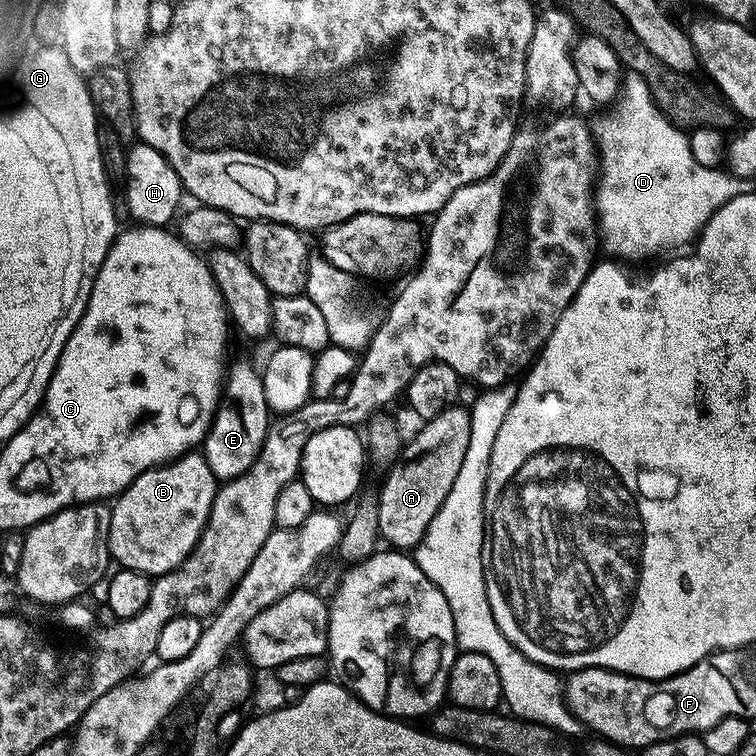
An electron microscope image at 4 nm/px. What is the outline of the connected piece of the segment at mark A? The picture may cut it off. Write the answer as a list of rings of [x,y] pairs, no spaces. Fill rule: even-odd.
[[[453,406],[419,426],[412,441],[409,444],[407,441],[395,457],[396,465],[389,470],[376,500],[380,539],[396,550],[415,549],[430,522],[434,522],[438,506],[446,502],[446,494],[450,494],[454,477],[462,470],[462,458],[470,442],[470,411],[467,407]]]

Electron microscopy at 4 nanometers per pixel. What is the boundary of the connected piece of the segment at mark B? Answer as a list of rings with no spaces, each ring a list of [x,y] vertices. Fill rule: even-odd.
[[[196,450],[177,456],[175,460],[158,468],[151,468],[138,474],[138,478],[134,478],[134,482],[130,482],[130,486],[111,501],[112,513],[108,531],[109,557],[117,560],[121,568],[141,572],[149,578],[165,576],[183,560],[187,560],[188,555],[194,550],[206,526],[210,510],[214,506],[217,487],[217,476],[210,470],[204,455]]]

